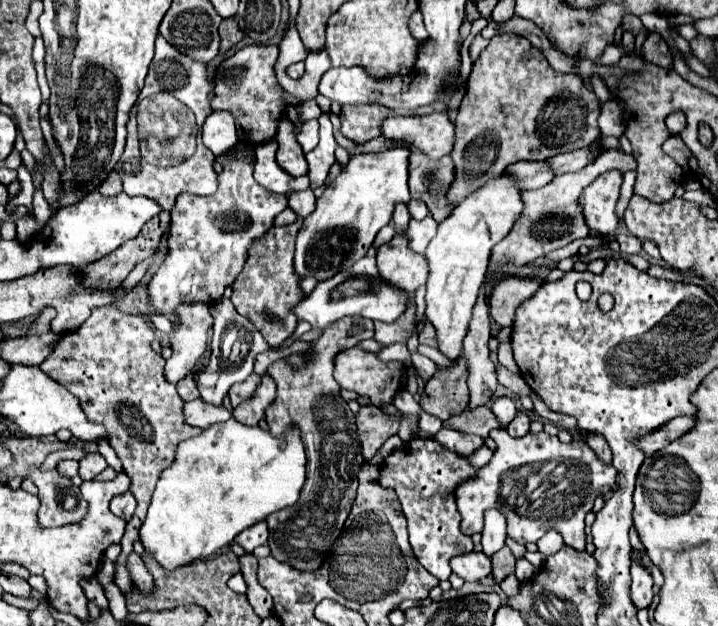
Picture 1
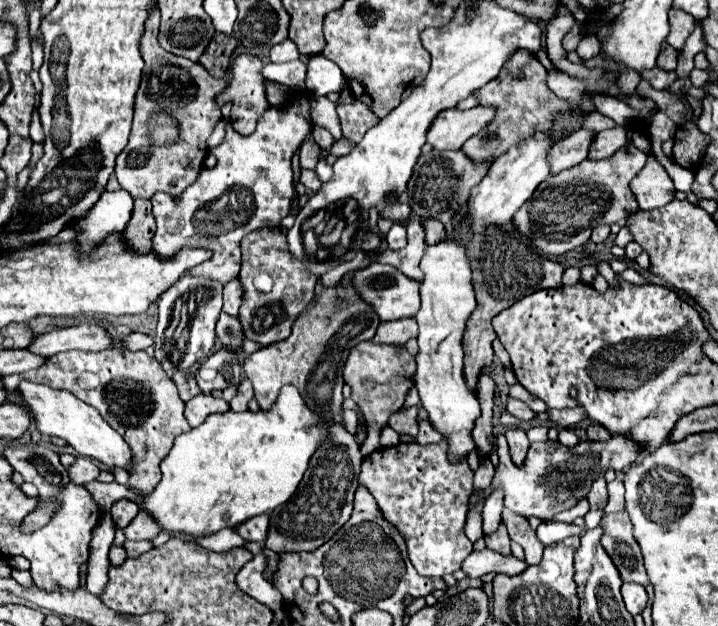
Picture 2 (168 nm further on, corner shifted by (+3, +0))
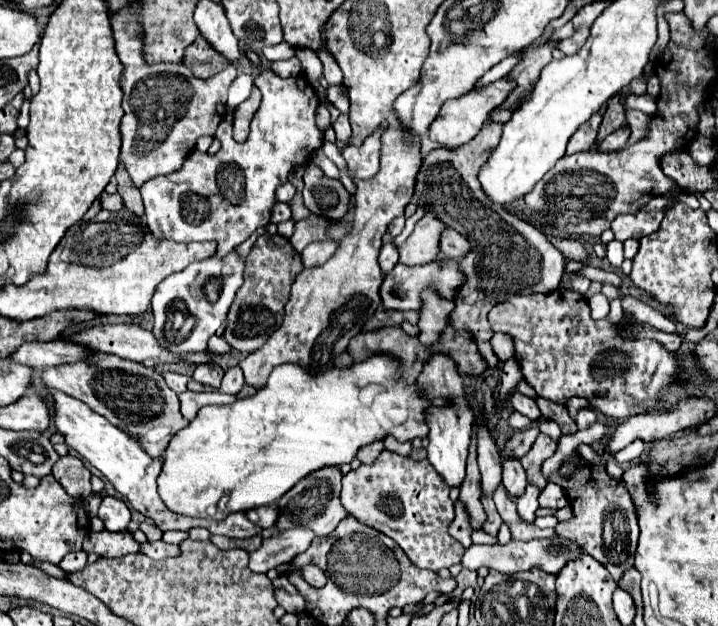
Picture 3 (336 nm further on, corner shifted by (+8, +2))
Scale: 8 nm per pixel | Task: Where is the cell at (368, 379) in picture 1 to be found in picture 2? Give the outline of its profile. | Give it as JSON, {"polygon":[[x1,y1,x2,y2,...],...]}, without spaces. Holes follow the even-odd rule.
{"polygon":[[363,342,353,348,345,362,345,382,353,388,353,400,361,408,367,420,367,438,361,446,364,457,381,448,379,443,381,426,387,424,389,416,399,412,407,392,413,388,415,376,415,358,407,352,405,346,393,344,373,344]]}

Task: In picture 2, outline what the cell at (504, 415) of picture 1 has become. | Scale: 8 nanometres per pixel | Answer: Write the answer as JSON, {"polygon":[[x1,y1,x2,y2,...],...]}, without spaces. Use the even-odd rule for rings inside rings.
{"polygon":[[515,398,507,400,507,412,513,414,513,416,517,416,519,420,535,420,537,418,537,414,525,402,515,400]]}

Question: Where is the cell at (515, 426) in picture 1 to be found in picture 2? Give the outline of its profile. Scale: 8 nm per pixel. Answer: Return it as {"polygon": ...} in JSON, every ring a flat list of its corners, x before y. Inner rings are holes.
{"polygon":[[519,428,515,430,507,430,505,434,507,438,507,444,509,444,509,454,511,454,511,460,515,464,523,464,525,456,527,456,527,450,529,450,529,440,527,440,527,434]]}

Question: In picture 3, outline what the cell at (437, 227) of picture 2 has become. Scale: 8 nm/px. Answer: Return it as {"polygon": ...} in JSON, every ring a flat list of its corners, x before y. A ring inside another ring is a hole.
{"polygon":[[444,228,440,234,440,252,446,258,462,258,466,254,466,250,470,250,466,236,458,234,452,228]]}

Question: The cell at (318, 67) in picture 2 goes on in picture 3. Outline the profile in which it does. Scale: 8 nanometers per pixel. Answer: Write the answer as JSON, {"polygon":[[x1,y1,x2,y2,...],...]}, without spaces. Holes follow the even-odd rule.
{"polygon":[[296,50,296,58,302,62,302,74,310,84,314,84,322,78,324,66,314,50]]}

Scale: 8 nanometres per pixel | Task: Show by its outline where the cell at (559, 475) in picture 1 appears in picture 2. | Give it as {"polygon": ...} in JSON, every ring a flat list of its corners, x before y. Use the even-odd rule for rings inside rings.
{"polygon":[[615,434,615,438,609,438,605,442,591,442,591,440,579,442,573,448,567,448,561,444,557,448,549,448,547,442,535,442,529,448,525,464,515,466,511,462,505,436,497,436,497,452,501,452,501,460,495,470,493,484,483,494,473,494,471,504,489,496,495,486,503,486,505,488,505,506,509,510,513,510,515,514,527,516,527,518,537,516,541,520,551,520,553,514,575,506,581,498,587,498,587,492,589,492,593,480,599,474,605,474,605,470,609,466,613,466,615,470,627,470,645,450,647,448,643,444,639,444,637,440,633,440,627,434]]}

